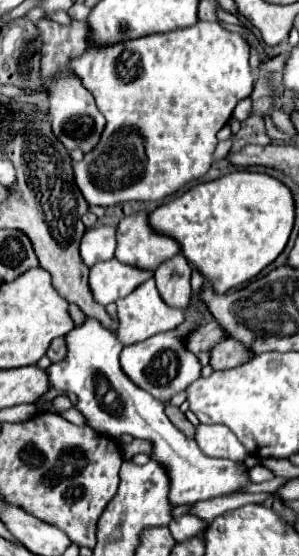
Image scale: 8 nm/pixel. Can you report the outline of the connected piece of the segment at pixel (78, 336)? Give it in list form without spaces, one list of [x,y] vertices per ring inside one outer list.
[[[86,318],[80,326],[74,326],[68,334],[66,334],[66,356],[64,360],[52,364],[46,368],[48,374],[48,386],[58,390],[58,392],[70,392],[78,396],[78,404],[76,408],[88,418],[88,426],[96,428],[102,434],[108,434],[112,438],[118,438],[120,434],[130,434],[134,438],[144,438],[154,442],[154,452],[152,458],[158,460],[162,466],[166,466],[168,476],[170,476],[170,500],[174,506],[182,506],[182,504],[194,504],[198,500],[210,500],[210,498],[218,498],[218,496],[232,496],[238,492],[244,492],[244,488],[250,482],[248,476],[248,468],[244,466],[244,462],[234,462],[234,460],[218,460],[218,458],[208,458],[200,452],[196,440],[186,438],[164,414],[164,404],[154,400],[146,390],[140,390],[120,368],[120,352],[122,352],[122,344],[116,338],[116,332],[112,330],[104,330],[104,326],[100,326],[100,322]]]

